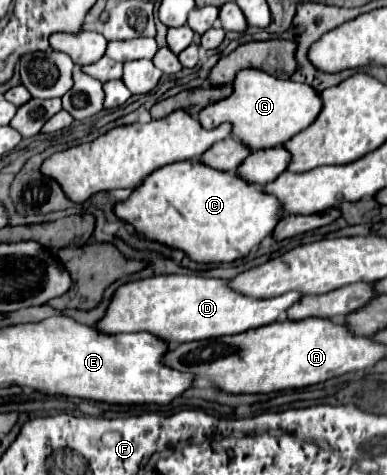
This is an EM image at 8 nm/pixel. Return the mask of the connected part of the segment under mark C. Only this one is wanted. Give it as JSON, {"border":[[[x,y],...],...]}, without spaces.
{"border":[[[180,161],[164,165],[146,175],[146,179],[130,193],[128,199],[114,205],[114,213],[124,223],[132,225],[136,235],[172,249],[180,249],[196,263],[228,263],[246,257],[266,237],[272,235],[280,219],[280,203],[272,195],[264,195],[262,189],[242,181],[236,173],[216,171],[198,161]]]}

